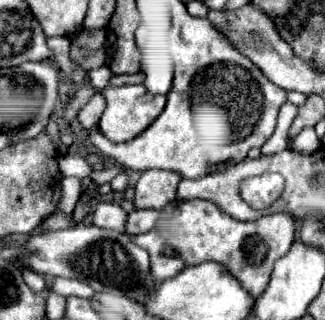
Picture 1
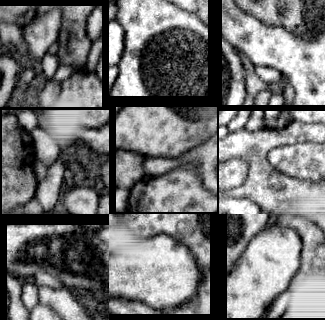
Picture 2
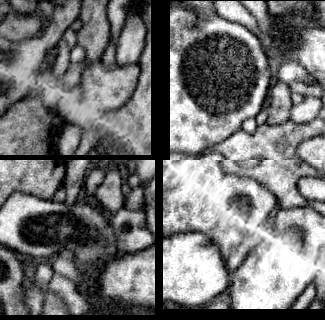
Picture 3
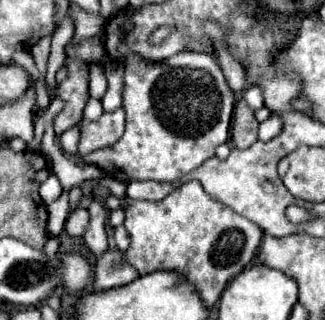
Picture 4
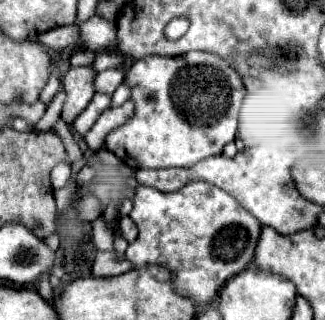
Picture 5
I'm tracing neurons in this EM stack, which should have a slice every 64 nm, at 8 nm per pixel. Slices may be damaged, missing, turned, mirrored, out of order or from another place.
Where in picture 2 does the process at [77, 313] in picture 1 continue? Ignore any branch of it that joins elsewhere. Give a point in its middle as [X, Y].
[62, 301]

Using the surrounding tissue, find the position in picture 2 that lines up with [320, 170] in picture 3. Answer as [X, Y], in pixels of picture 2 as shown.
[301, 187]

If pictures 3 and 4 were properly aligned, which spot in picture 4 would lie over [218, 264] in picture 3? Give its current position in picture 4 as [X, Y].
[203, 296]

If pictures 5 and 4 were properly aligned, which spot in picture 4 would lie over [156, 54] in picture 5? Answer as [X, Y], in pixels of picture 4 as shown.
[140, 64]

